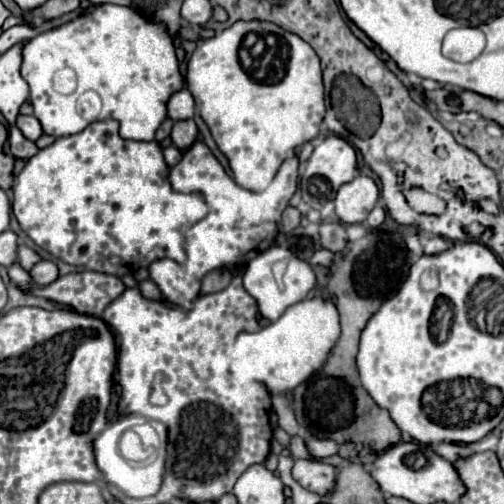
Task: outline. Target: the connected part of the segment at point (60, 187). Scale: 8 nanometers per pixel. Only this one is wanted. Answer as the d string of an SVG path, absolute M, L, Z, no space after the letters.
M106 119L106 121L96 121L92 125L88 125L84 131L76 133L76 135L68 135L68 137L58 137L50 147L40 149L32 159L26 161L24 169L20 171L20 175L14 181L14 201L12 201L12 211L22 227L22 231L42 249L46 249L50 255L58 257L60 261L68 263L68 265L76 265L76 267L86 267L90 271L98 271L98 273L108 273L108 275L130 275L136 273L142 267L148 267L152 261L158 259L174 259L178 263L182 263L186 259L186 251L184 251L184 231L192 225L196 225L198 221L202 221L208 215L208 205L206 201L200 197L200 193L180 193L174 191L170 181L168 181L168 165L164 161L162 155L162 147L158 141L128 141L122 139L118 135L118 121L114 119Z

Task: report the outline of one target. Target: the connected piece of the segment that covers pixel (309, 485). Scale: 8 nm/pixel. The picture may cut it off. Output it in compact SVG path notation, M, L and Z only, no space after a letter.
M296 459L292 477L308 491L326 497L336 487L336 467L318 459Z

